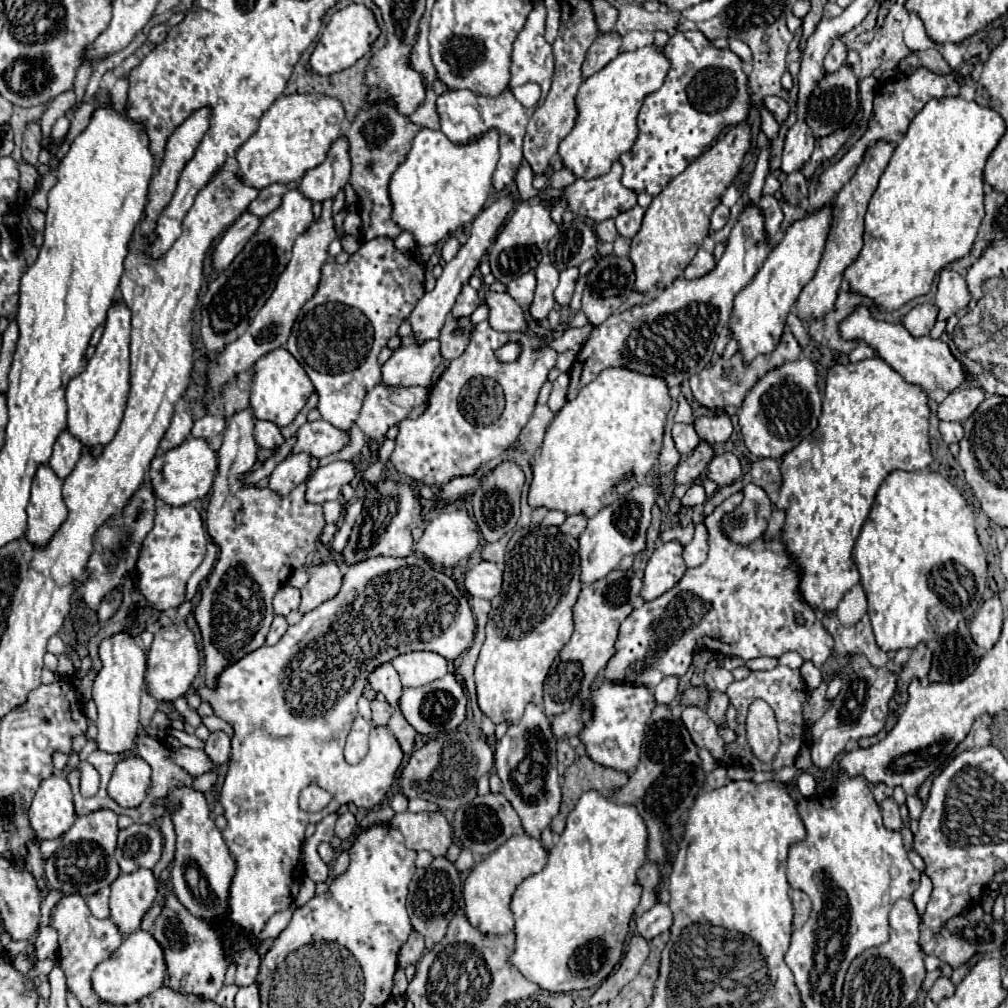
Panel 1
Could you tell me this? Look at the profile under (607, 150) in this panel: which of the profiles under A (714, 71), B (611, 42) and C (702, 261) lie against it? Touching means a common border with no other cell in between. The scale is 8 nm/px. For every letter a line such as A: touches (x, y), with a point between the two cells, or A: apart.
A: touches (643, 103)
B: touches (603, 67)
C: apart

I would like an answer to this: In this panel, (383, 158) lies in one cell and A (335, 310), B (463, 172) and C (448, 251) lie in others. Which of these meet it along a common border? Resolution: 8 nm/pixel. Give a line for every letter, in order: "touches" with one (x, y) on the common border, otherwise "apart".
A: touches (376, 238)
B: touches (389, 181)
C: apart

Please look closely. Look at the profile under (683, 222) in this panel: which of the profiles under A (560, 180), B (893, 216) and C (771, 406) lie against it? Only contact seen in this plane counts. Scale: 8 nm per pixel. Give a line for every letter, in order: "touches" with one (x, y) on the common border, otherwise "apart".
A: apart
B: apart
C: apart

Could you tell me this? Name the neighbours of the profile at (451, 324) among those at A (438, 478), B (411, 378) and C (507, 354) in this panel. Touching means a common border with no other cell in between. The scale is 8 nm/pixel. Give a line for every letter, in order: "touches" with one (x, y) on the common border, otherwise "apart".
A: touches (466, 346)
B: touches (440, 348)
C: apart

